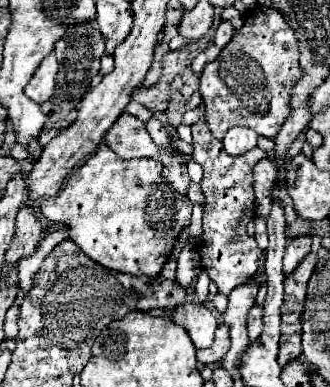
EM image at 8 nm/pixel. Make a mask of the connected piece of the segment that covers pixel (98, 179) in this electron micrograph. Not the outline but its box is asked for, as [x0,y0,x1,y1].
[39,144,191,276]

